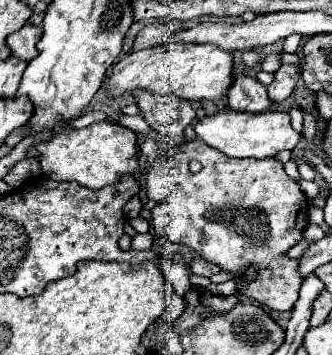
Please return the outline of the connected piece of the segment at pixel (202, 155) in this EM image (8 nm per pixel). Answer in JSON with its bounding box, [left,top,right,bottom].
[145,140,309,312]

